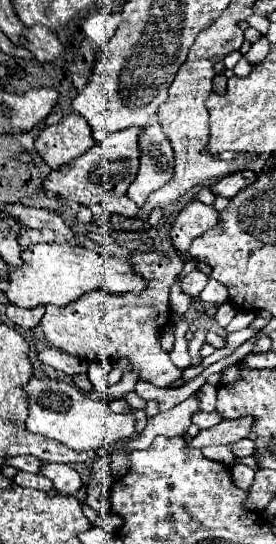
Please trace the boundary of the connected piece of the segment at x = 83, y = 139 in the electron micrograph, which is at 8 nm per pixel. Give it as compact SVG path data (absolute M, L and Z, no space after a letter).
M74 113L56 125L44 127L34 145L44 163L50 169L56 169L86 153L94 145L94 139L88 123L84 123L84 119Z

